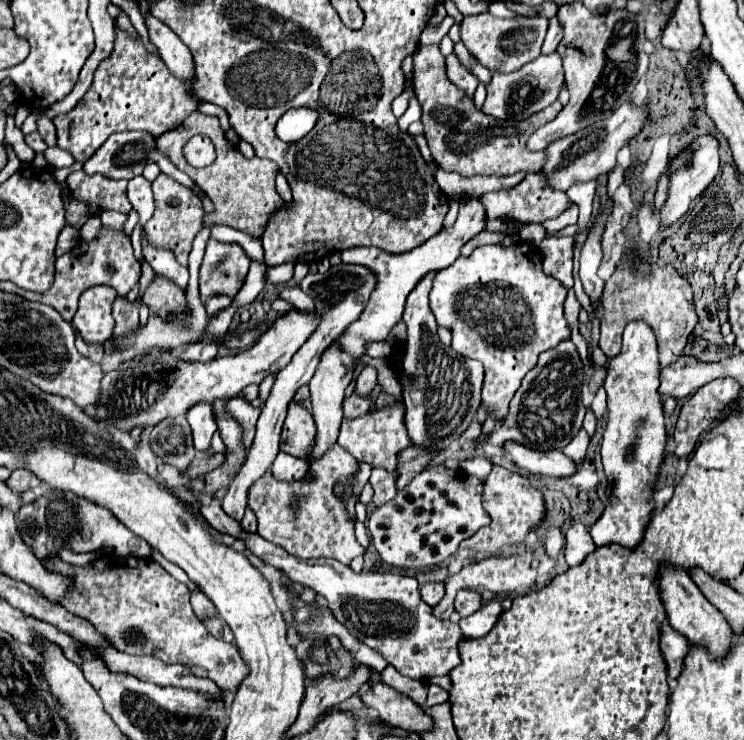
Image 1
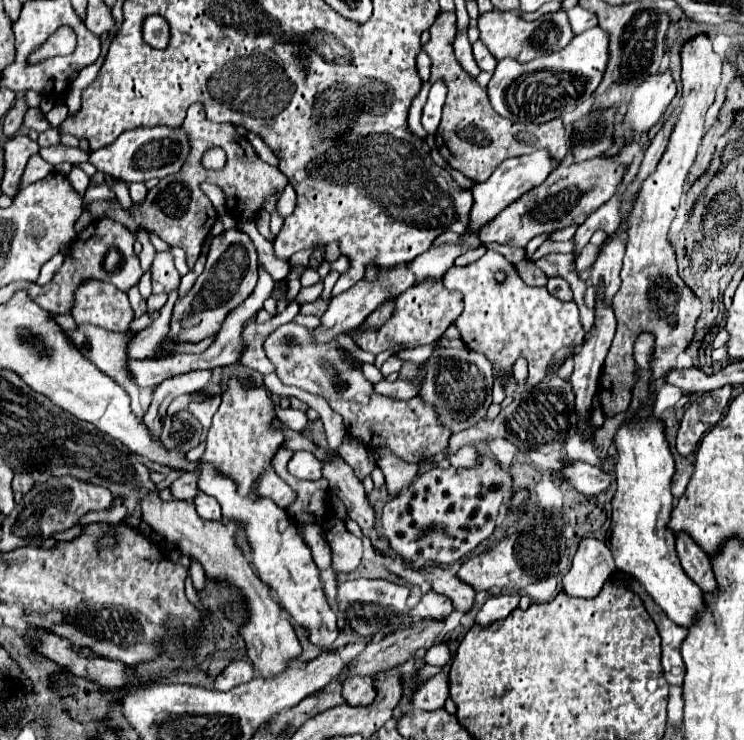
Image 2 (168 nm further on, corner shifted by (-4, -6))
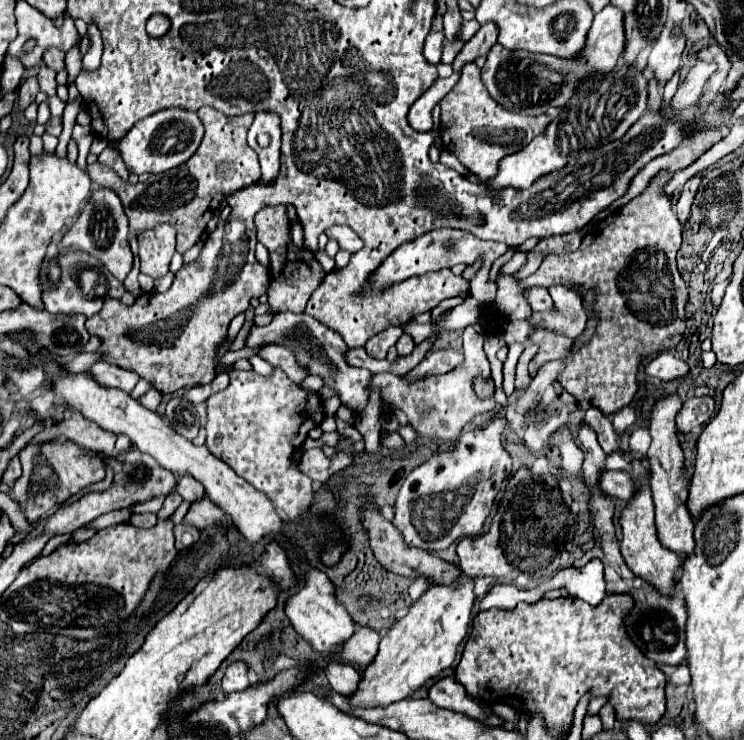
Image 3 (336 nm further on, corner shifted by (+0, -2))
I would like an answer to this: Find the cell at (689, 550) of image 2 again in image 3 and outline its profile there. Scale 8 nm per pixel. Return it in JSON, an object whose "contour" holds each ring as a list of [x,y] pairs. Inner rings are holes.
{"contour":[[[671,393],[655,401],[653,411],[651,411],[651,425],[649,425],[651,447],[647,453],[647,461],[649,461],[649,471],[651,471],[649,485],[651,485],[653,503],[655,503],[655,523],[657,523],[659,541],[667,549],[677,553],[681,559],[685,559],[685,555],[693,553],[695,541],[693,541],[693,517],[687,509],[689,479],[685,475],[685,457],[679,445],[677,425],[675,425],[675,415],[681,411],[681,407],[683,403],[677,393]]]}

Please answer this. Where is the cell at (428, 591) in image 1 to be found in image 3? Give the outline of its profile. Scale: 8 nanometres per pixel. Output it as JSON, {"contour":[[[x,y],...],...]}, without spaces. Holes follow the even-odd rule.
{"contour":[[[473,581],[431,585],[429,591],[411,605],[409,613],[391,627],[387,637],[381,639],[377,659],[367,665],[359,691],[351,695],[351,703],[357,707],[395,703],[409,697],[411,689],[421,687],[427,679],[435,677],[445,667],[451,667],[455,649],[469,629],[473,601]]]}

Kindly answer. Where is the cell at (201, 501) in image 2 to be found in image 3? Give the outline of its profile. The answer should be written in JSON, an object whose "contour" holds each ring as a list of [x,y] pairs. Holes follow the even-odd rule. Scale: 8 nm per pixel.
{"contour":[[[191,475],[179,477],[175,491],[177,491],[185,501],[191,501],[191,503],[197,501],[197,499],[201,499],[201,497],[205,495],[205,487],[203,487],[197,479],[193,479]]]}

